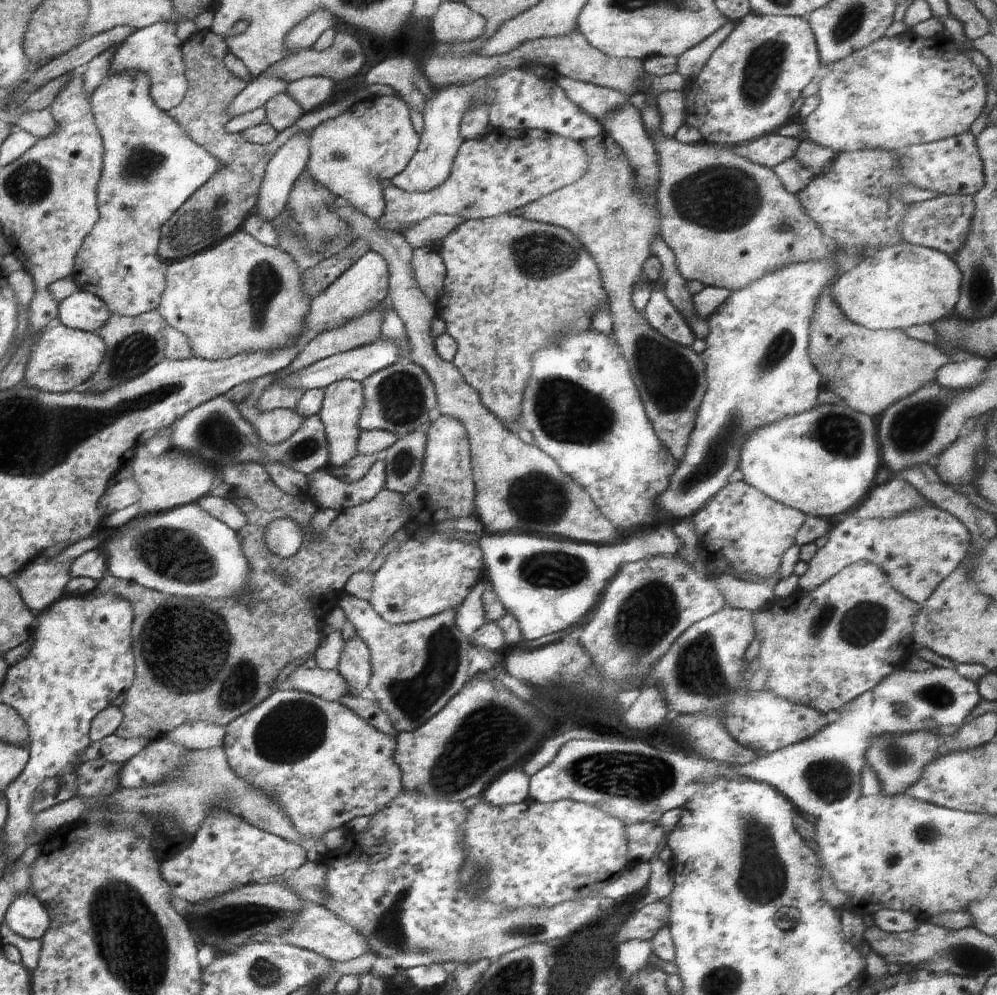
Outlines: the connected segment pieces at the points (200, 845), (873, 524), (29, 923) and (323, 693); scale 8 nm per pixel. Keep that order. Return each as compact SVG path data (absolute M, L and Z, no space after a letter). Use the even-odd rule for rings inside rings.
M219 811L202 821L198 830L194 832L191 843L185 849L162 862L161 875L168 883L172 896L197 905L201 901L209 901L240 887L289 878L306 861L305 850L297 842L287 841L272 832L267 833L242 818L238 819L236 814L228 815Z
M925 506L924 510L914 509L895 519L861 519L850 514L844 520L834 523L829 530L829 538L825 546L818 549L808 563L809 569L799 577L799 587L807 593L824 584L831 576L840 572L845 566L858 561L873 562L886 574L889 583L906 598L915 603L923 603L930 598L935 588L966 558L969 550L969 532L964 524L949 512L938 506Z
M22 891L12 897L3 923L23 939L40 941L50 928L51 915L35 895Z
M315 667L304 672L296 671L289 679L297 691L313 694L325 701L339 701L340 698L353 694L351 686L336 669Z

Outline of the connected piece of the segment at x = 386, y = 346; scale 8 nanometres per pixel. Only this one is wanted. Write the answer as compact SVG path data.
M380 335L374 342L367 345L319 360L297 373L289 373L285 375L283 381L289 387L296 387L302 390L325 389L330 383L342 379L356 380L356 382L362 383L370 375L385 369L401 359L398 345L392 339Z

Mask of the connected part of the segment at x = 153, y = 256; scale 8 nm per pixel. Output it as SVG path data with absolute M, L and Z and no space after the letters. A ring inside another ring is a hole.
M122 71L120 73L110 72L100 86L93 92L92 104L94 104L94 114L99 133L104 134L103 146L108 146L108 166L104 166L104 182L100 183L100 206L104 206L104 222L96 226L96 230L88 233L88 242L84 242L84 250L80 250L80 258L76 258L76 274L74 278L76 286L80 291L88 291L99 296L110 308L110 313L122 315L124 317L135 317L142 313L157 309L161 301L161 294L166 290L166 275L168 262L163 261L157 253L160 244L160 234L162 225L168 220L184 202L188 200L206 181L212 178L213 174L221 169L219 158L212 157L210 150L205 149L195 143L189 134L175 121L168 116L167 112L160 110L152 100L150 94L151 82L143 72Z

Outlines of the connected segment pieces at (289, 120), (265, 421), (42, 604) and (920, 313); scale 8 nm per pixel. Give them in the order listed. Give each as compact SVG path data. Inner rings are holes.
M287 92L273 96L264 109L267 122L278 132L291 127L304 113L304 107Z
M255 393L250 394L246 401L238 404L238 408L257 435L267 443L276 444L289 439L303 423L301 414L292 409L261 411L256 406L256 398Z
M70 559L65 563L38 563L32 561L24 568L20 569L18 573L14 573L10 578L18 587L19 593L23 597L23 601L35 614L45 611L55 600L65 596L65 588L68 581L71 579L70 567L75 559Z
M901 240L901 242L898 242L896 245L882 247L877 252L874 252L872 257L864 256L864 260L851 270L845 273L840 272L834 280L830 282L829 293L833 294L833 301L837 302L837 305L841 308L841 312L844 313L852 322L869 329L902 329L905 331L908 326L914 325L929 324L932 328L932 325L935 322L950 316L950 314L954 312L958 299L961 298L961 280L962 273L960 272L957 262L954 260L953 256L947 255L946 253L933 248L913 245Z

